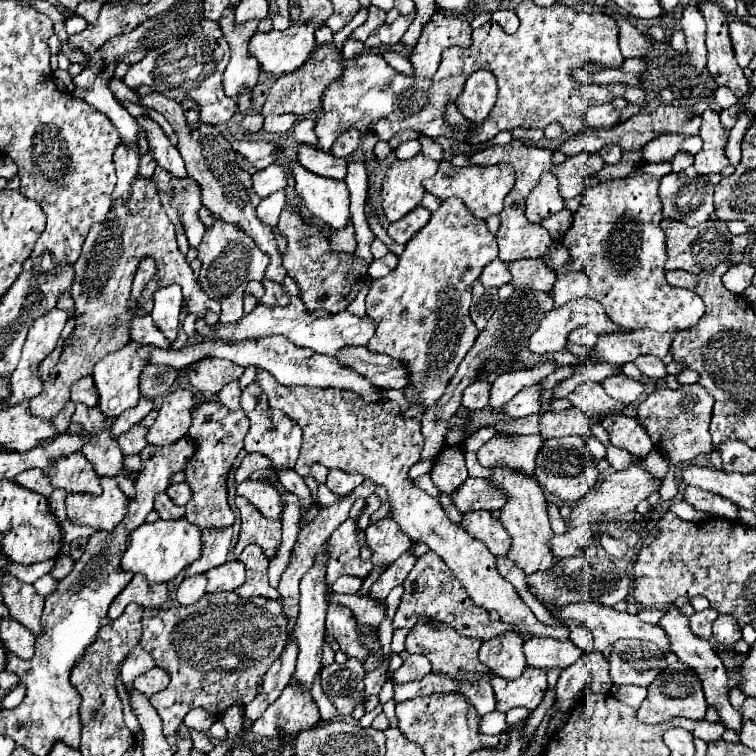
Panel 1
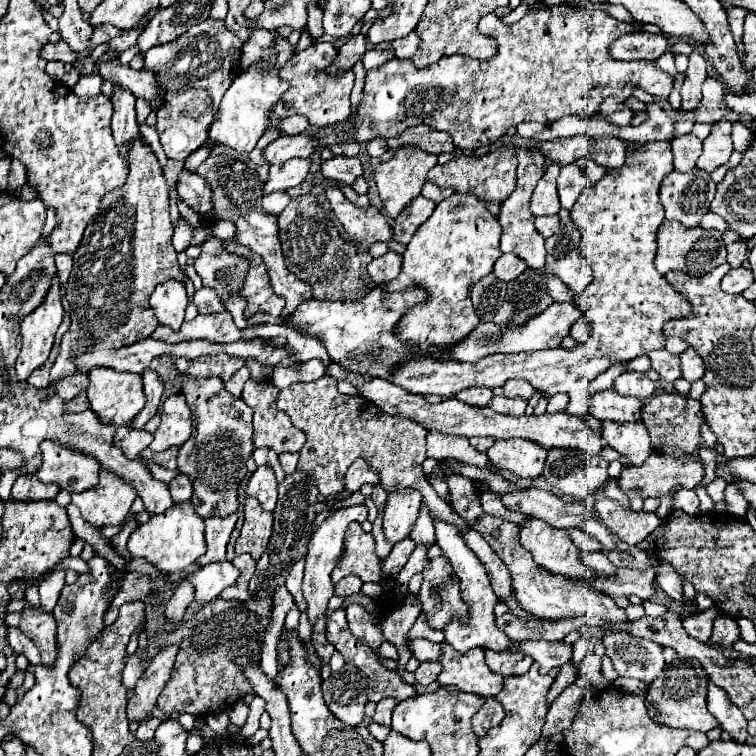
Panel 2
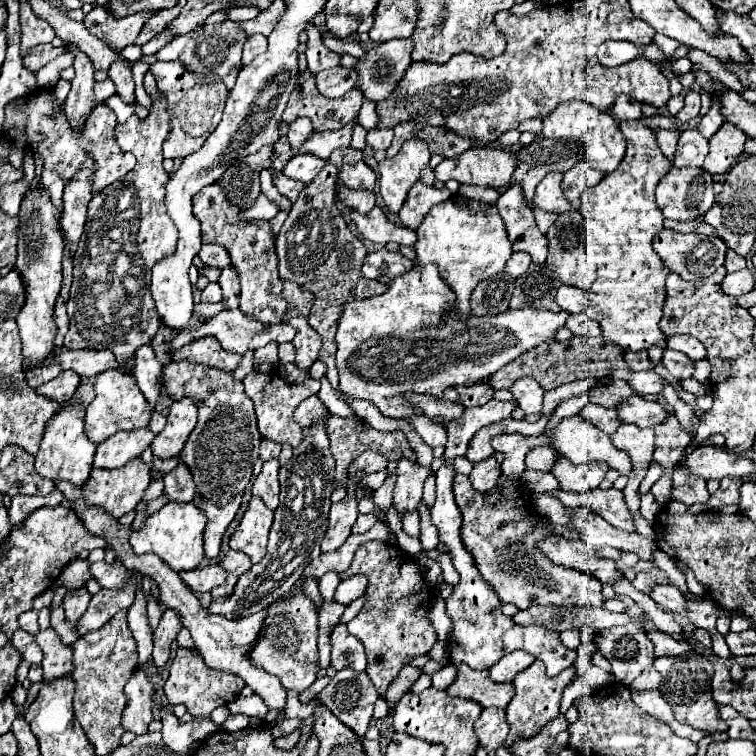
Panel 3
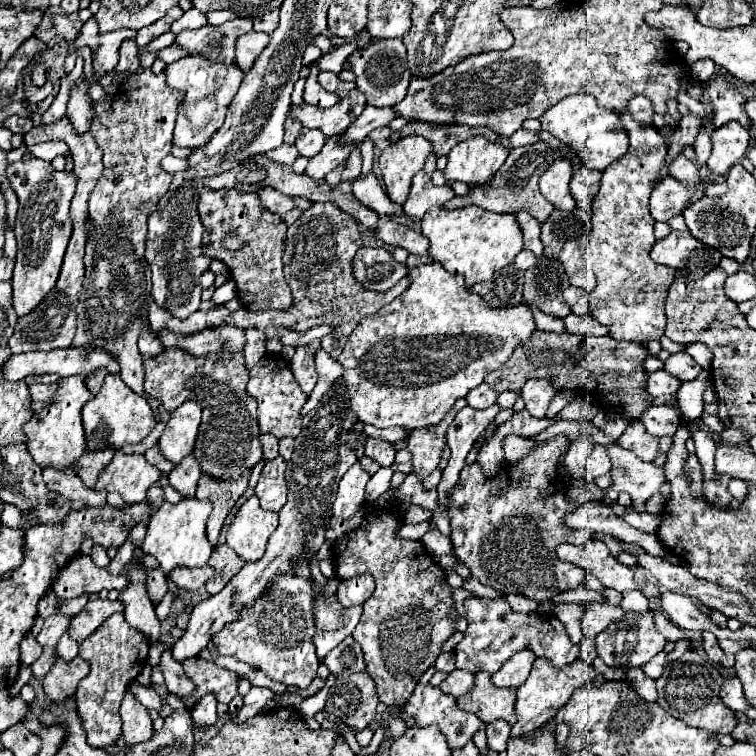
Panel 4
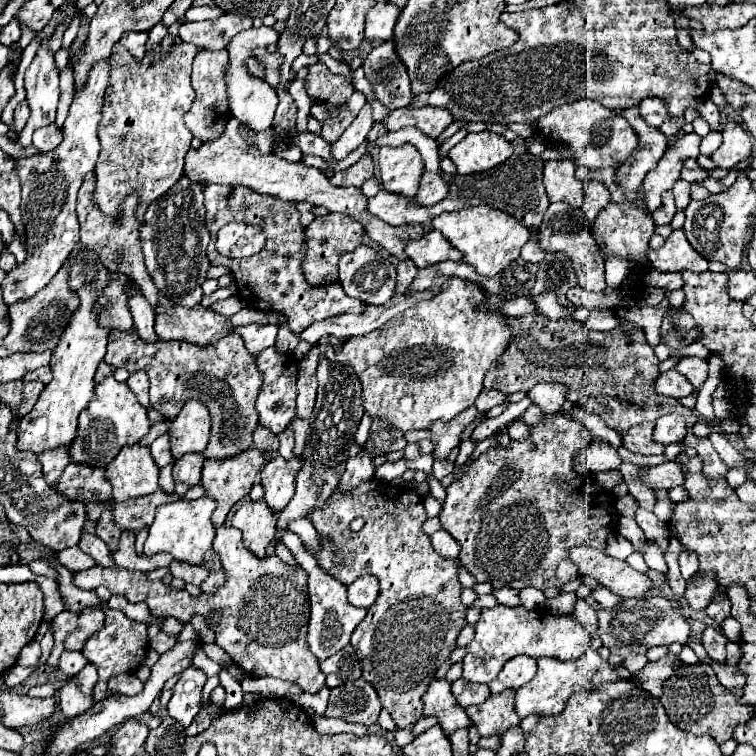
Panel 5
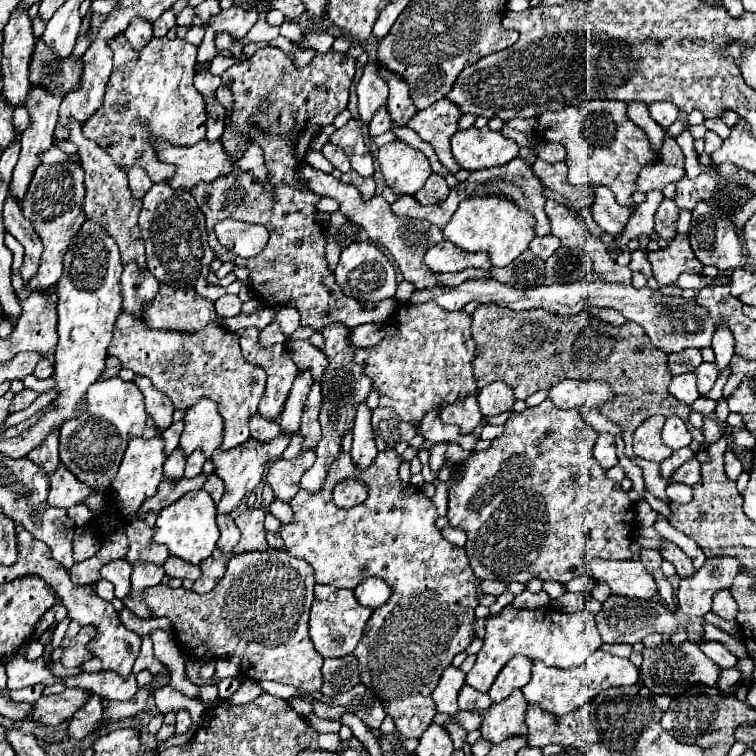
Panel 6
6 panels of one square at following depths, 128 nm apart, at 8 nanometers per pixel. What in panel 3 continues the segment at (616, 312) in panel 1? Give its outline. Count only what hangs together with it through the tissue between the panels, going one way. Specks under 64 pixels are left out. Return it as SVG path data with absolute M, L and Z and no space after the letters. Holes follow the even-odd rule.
M642 120L620 122L628 148L618 168L606 174L600 184L588 188L582 196L582 214L590 228L586 252L592 252L598 276L586 292L586 316L596 320L602 336L616 340L624 350L648 350L650 346L666 348L666 336L658 328L666 300L666 276L670 270L652 250L652 238L662 230L664 216L656 208L654 190L672 164L662 154L656 134ZM586 404L580 412L582 418L586 418L588 422L592 422L596 428L600 428L602 432L606 432L608 436L612 436L618 426L622 424L622 420L618 418L618 414L614 409L608 409L604 406L598 406L598 404Z

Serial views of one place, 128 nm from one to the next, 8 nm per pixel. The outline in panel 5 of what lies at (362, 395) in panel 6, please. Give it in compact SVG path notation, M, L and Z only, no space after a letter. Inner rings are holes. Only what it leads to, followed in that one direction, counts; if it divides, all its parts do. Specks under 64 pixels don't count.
M330 336L320 338L320 362L318 362L318 396L316 396L316 408L312 412L310 420L310 434L308 434L308 446L304 450L304 464L302 470L296 476L296 494L290 500L290 504L278 514L278 526L286 528L290 520L294 518L306 518L306 514L314 508L324 506L328 496L336 490L340 476L344 472L344 464L348 460L348 446L354 440L354 434L358 430L360 418L364 414L362 406L362 384L356 376L356 372L350 366L330 362L326 356L326 348L330 344Z

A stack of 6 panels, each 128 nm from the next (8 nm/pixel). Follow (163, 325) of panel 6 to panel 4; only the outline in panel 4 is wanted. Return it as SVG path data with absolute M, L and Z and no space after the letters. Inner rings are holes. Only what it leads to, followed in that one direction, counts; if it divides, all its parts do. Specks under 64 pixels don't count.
M224 324L204 328L194 334L176 334L168 328L162 328L160 340L164 348L180 348L194 356L208 356L212 352L220 352L222 344L230 344L230 348L238 352L244 348L244 328Z

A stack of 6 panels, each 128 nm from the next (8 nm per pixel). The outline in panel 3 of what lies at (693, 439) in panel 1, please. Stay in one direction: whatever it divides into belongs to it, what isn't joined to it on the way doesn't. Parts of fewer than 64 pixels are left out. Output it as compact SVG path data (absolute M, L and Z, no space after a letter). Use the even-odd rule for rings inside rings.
M674 414L664 424L658 424L654 432L656 432L654 460L664 468L676 466L684 448L690 444L690 436L680 428L680 422Z

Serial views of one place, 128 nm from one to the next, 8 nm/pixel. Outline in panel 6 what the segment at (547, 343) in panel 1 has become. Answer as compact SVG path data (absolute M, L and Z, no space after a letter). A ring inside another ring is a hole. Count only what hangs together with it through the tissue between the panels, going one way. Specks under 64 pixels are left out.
M434 302L408 304L400 308L386 326L388 334L380 344L372 348L360 348L356 352L356 362L364 364L364 372L368 372L368 378L372 378L374 388L380 390L380 406L396 410L402 420L418 426L428 412L438 412L446 404L454 404L468 392L478 390L472 378L472 358L476 344L470 336L470 316L464 310L448 312Z

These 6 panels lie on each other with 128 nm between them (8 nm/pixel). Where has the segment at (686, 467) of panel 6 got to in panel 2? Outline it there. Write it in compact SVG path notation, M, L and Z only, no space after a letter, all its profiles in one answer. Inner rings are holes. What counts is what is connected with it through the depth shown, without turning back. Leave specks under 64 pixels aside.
M330 364L326 368L326 374L336 376L336 380L340 380L340 378L350 380L360 390L360 394L364 398L368 398L370 402L374 402L382 412L386 412L390 416L416 420L426 430L438 430L438 432L444 432L444 434L454 434L454 436L464 436L464 438L472 438L472 436L492 436L496 440L524 438L524 440L532 440L532 442L540 444L546 450L552 450L552 448L580 448L590 456L600 454L606 448L602 436L596 434L584 418L570 416L566 412L562 412L562 414L542 414L542 416L516 416L514 418L514 416L496 414L488 406L476 408L476 406L470 406L470 404L462 404L456 398L446 398L440 404L430 404L422 396L410 394L402 386L396 386L388 380L360 380L358 376L348 376L348 372L344 372L344 368L340 368L340 364Z

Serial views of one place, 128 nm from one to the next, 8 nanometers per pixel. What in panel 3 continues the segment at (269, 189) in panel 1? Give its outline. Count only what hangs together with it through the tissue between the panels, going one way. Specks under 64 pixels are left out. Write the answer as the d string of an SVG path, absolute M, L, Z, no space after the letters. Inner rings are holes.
M298 154L284 166L282 174L292 180L302 180L304 184L310 184L316 178L316 174L326 166L326 162L328 160L322 160L314 154Z

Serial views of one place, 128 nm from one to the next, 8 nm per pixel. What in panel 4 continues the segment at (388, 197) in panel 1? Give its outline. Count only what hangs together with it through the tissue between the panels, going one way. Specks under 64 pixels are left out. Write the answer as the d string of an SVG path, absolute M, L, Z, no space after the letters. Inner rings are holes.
M406 136L380 154L378 166L382 172L386 194L392 198L392 202L404 204L410 192L412 176L424 168L430 152L432 142L422 136Z

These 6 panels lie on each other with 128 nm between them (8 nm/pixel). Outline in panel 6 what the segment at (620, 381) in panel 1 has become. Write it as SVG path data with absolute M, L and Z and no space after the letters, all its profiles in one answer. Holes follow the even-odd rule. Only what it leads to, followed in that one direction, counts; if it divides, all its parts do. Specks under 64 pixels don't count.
M686 372L682 376L674 376L668 392L672 392L672 396L676 396L678 400L682 400L686 404L692 404L700 396L698 388L696 388L696 374Z

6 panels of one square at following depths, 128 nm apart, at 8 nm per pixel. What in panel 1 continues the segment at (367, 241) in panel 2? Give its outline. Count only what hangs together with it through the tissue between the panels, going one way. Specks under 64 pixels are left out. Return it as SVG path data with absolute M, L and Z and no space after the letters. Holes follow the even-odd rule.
M290 164L290 168L294 170L296 192L300 194L304 208L336 230L346 228L352 220L346 182L312 174L298 164Z

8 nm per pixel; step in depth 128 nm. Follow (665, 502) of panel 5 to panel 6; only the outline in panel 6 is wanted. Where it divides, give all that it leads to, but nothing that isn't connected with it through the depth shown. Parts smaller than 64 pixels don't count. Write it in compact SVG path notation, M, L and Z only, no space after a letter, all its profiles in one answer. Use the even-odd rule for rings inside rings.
M478 304L472 314L472 338L476 340L476 358L472 368L478 388L484 388L494 380L502 380L512 386L518 400L526 400L530 394L550 388L564 378L600 380L612 384L612 388L616 388L616 400L612 400L612 404L604 404L600 412L622 426L626 454L642 468L646 488L666 504L670 502L666 496L668 482L662 476L656 476L656 464L636 458L632 452L634 430L646 418L654 414L670 416L680 406L680 400L668 392L672 378L672 372L668 370L668 356L650 344L646 332L638 324L626 322L624 326L610 326L586 310L572 316L560 316L540 308L516 312L498 304Z

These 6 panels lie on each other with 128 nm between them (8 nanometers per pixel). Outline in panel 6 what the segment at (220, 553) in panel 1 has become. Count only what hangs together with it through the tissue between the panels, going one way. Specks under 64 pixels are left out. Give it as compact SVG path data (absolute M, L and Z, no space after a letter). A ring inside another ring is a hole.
M280 432L280 434L278 434L276 438L272 438L270 442L246 440L244 444L236 446L236 448L216 450L216 452L212 454L212 460L214 460L214 466L216 466L216 474L218 474L218 476L224 480L224 484L226 484L226 494L224 494L224 498L216 504L218 512L232 512L232 510L240 504L240 500L260 484L260 480L262 480L262 476L264 476L264 470L266 470L266 464L268 464L268 462L274 462L274 460L278 460L278 458L282 456L282 452L286 450L286 446L290 444L290 438L292 438L292 436L290 436L288 432Z

